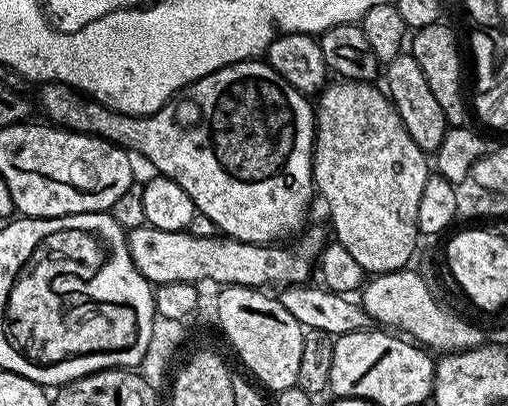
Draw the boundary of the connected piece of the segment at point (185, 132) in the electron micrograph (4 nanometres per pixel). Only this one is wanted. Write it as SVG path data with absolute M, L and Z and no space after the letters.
M252 60L250 62L238 62L232 66L221 68L193 84L189 84L180 90L178 95L166 102L155 114L146 116L136 116L134 114L123 114L119 110L111 110L108 106L103 106L92 100L88 95L74 90L71 86L66 86L60 82L44 82L38 87L39 106L43 109L43 114L48 123L54 124L65 130L72 130L78 134L91 134L94 138L104 138L106 142L112 142L114 146L122 146L128 151L140 154L143 158L151 161L151 166L162 177L173 180L193 200L196 211L209 220L213 220L216 231L220 235L228 238L235 238L239 242L253 242L256 244L279 244L292 236L298 235L304 229L303 221L307 218L307 209L311 206L311 194L313 198L313 155L315 153L315 110L309 103L308 95L297 92L288 84L272 66L268 66L266 61Z

